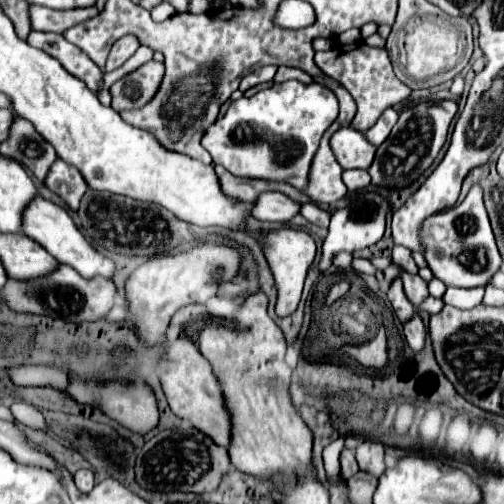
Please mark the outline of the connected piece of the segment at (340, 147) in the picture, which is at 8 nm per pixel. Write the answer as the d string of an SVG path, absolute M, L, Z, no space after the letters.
M351 126L339 128L329 142L339 166L343 170L353 170L353 168L369 168L375 156L375 148L367 142L367 138L353 130Z

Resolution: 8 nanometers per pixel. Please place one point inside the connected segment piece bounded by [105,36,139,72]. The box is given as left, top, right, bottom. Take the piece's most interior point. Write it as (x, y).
(123, 50)

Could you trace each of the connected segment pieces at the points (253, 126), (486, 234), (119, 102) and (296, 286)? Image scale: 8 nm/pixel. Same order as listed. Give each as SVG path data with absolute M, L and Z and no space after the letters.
M283 82L259 90L251 98L231 102L227 114L215 120L203 134L201 144L211 154L213 164L221 164L241 178L263 178L289 182L305 190L311 158L319 148L319 138L339 114L337 98L317 82Z
M473 186L459 206L427 218L421 226L421 242L425 246L425 260L429 268L445 286L485 286L501 268L501 254L493 238L487 210L483 206L483 190L479 190L479 186Z
M151 60L143 64L139 70L131 72L129 76L113 84L111 108L115 112L123 112L123 110L135 110L149 104L157 94L163 76L165 76L165 66L161 62Z
M275 228L269 232L261 232L259 238L259 246L263 250L263 256L269 264L269 270L273 274L275 280L275 288L277 288L277 304L275 304L275 314L279 318L285 318L289 314L293 314L299 306L301 300L301 292L303 292L303 282L307 276L309 266L313 264L315 258L315 242L313 238L303 232L303 230L293 230L293 228Z

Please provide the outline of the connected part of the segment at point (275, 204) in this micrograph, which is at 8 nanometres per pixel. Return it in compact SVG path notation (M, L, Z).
M267 192L261 194L253 206L253 218L261 222L279 222L287 224L293 216L297 216L301 210L301 204L293 202L285 194L279 192Z

